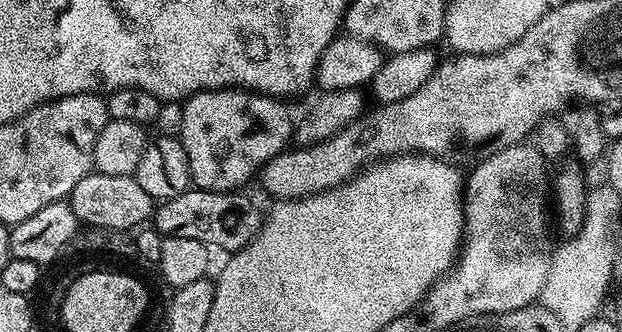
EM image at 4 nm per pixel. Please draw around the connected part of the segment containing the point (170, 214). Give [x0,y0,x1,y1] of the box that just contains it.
[151,187,263,255]

